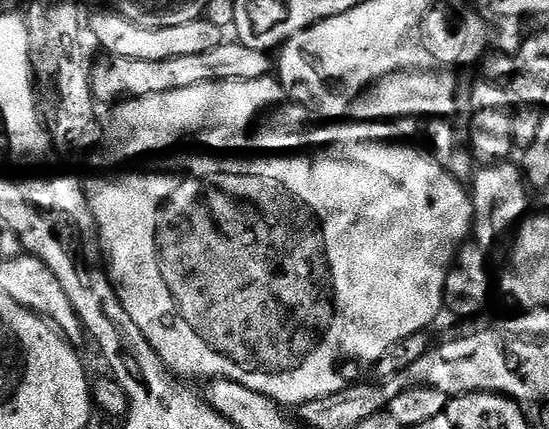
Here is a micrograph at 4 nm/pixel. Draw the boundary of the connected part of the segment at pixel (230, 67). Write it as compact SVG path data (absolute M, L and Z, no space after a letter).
M227 38L221 46L216 46L202 54L184 54L181 58L161 58L158 62L148 62L141 58L110 58L96 59L91 65L91 89L96 101L100 105L122 102L124 100L136 100L145 98L149 94L165 94L169 90L185 90L185 86L197 86L209 82L233 82L234 80L256 80L271 76L273 72L273 60L268 53L261 50L253 50L245 46L237 38Z

